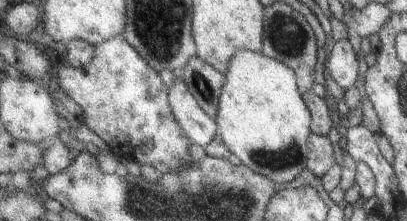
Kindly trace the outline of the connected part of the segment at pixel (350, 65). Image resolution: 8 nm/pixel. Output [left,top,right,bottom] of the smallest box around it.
[325,36,359,91]

